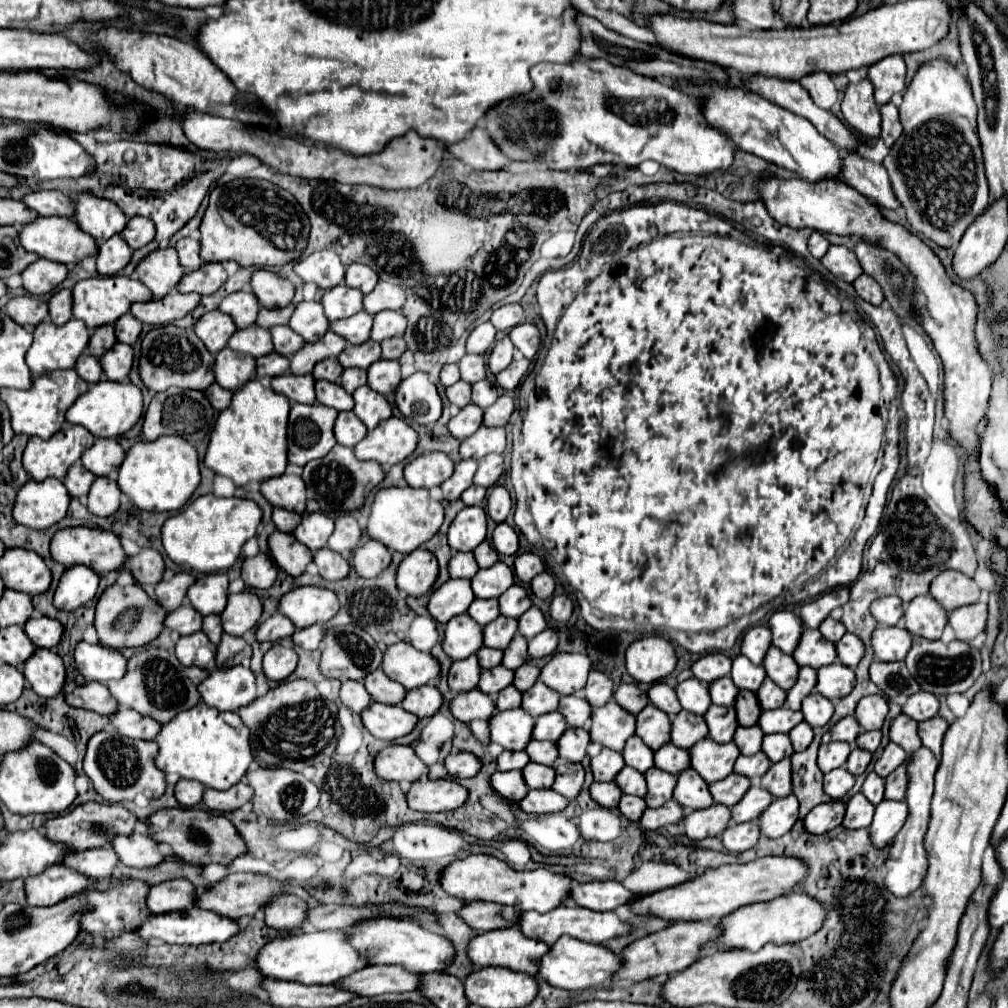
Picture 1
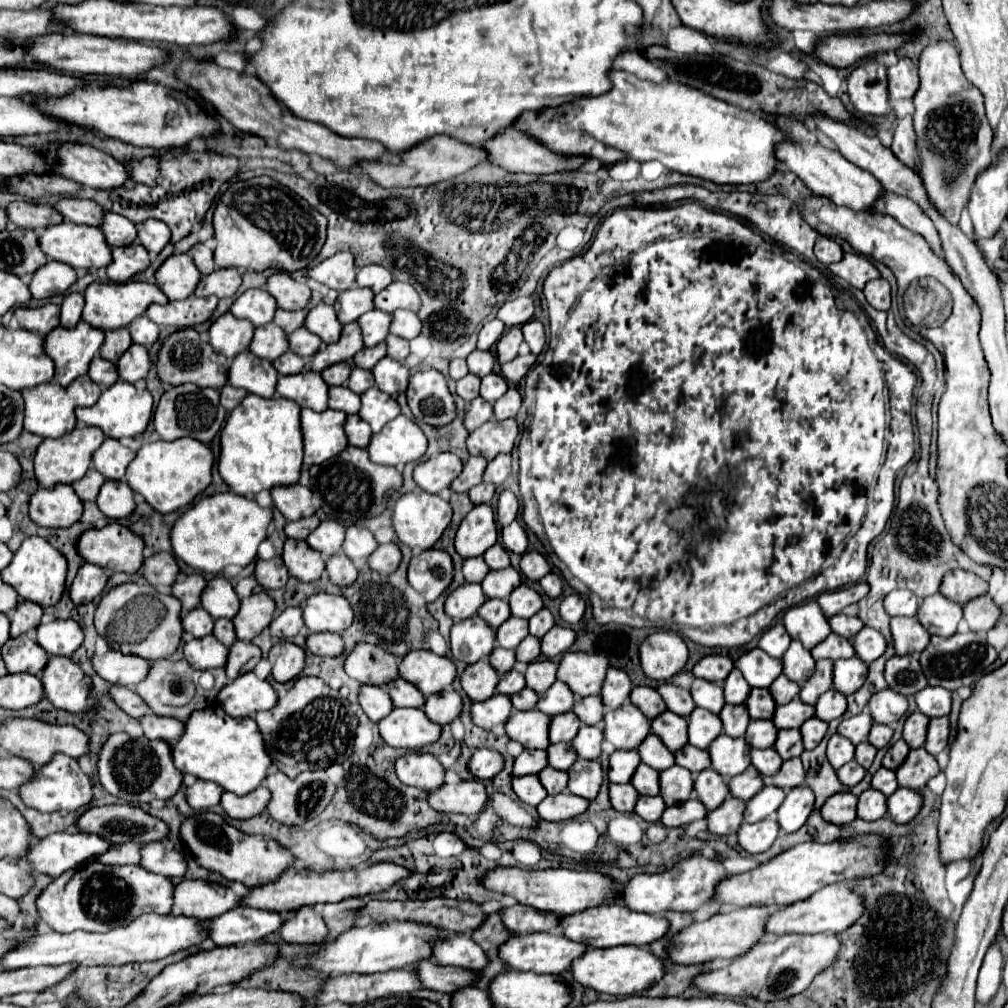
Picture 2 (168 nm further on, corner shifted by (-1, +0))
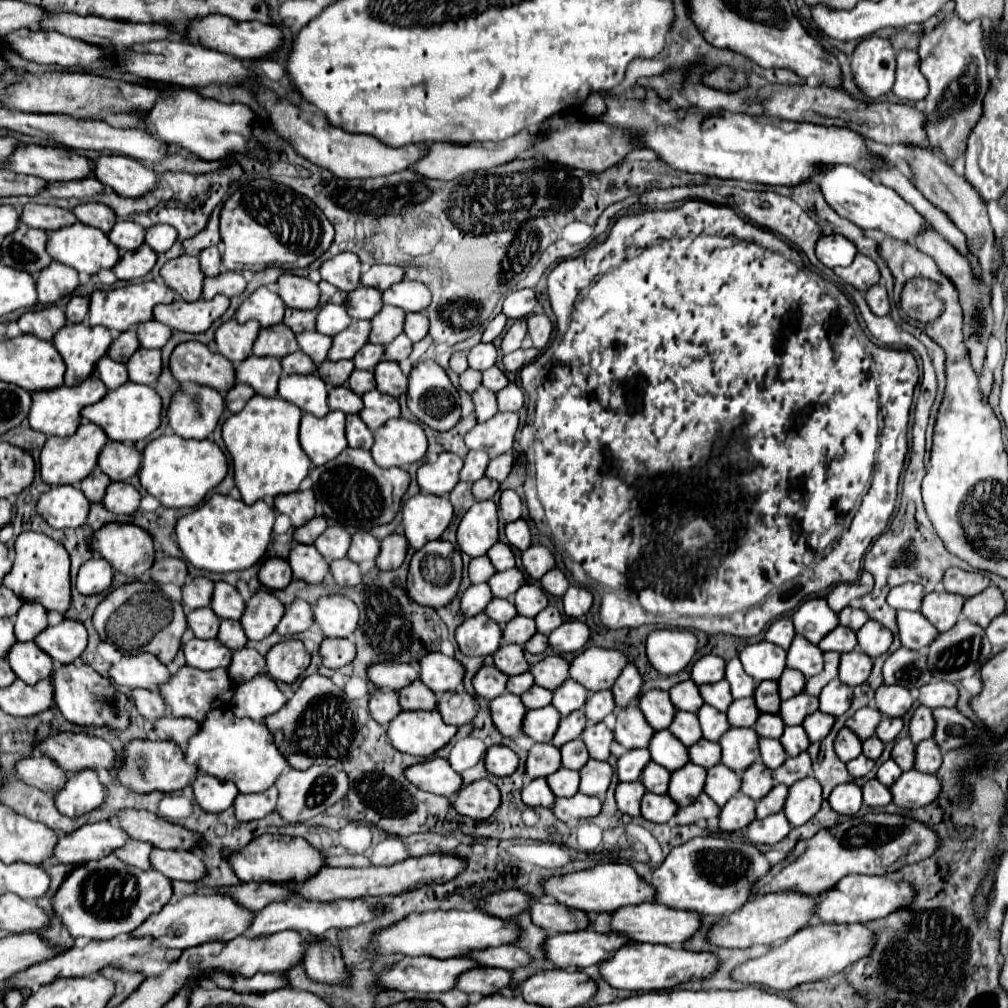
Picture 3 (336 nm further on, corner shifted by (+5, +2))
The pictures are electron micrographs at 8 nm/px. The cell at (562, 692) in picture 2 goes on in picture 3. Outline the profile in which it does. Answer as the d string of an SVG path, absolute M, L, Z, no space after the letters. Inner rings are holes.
M568 678L558 690L554 690L552 706L562 716L568 716L574 710L580 710L586 704L586 700L588 700L588 690L582 684L578 684L572 678Z

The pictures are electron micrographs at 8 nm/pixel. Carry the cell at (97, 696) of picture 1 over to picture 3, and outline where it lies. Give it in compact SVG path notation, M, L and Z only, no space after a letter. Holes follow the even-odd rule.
M134 690L132 698L136 702L136 708L142 716L146 716L148 720L158 720L162 716L168 714L166 702L162 700L162 696L158 692L150 692L150 690Z

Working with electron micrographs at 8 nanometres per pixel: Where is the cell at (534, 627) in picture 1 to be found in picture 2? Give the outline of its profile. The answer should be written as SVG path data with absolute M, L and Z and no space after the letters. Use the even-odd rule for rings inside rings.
M546 608L538 610L528 622L530 622L530 634L536 638L542 638L554 626L554 618L552 618L550 610L546 610Z

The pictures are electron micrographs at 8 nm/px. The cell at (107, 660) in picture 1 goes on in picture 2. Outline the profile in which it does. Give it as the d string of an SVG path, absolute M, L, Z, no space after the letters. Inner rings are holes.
M108 650L104 656L92 656L92 666L100 678L110 684L134 688L148 674L148 660L118 650Z

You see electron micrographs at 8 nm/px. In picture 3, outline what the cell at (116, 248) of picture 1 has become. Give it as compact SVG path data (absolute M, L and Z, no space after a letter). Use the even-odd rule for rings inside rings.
M144 244L138 250L132 250L132 252L122 254L122 258L120 258L114 274L120 280L124 280L124 282L144 278L154 268L156 258L158 258L158 254L154 250L150 250L150 246Z

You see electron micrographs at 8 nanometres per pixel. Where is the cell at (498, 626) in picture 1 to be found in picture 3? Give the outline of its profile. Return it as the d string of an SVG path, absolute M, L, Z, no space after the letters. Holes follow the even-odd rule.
M516 616L514 620L510 620L510 624L504 626L504 642L508 642L508 644L524 646L534 634L536 634L534 618Z

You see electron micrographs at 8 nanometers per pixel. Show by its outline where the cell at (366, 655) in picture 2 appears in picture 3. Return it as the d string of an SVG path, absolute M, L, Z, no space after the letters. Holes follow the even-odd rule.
M374 664L368 668L368 676L378 688L398 692L418 680L420 672L412 664Z

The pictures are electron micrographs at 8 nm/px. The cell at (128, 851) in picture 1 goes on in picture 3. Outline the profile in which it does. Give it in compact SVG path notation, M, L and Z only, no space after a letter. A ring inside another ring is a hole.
M154 848L152 866L170 880L198 882L208 874L206 864L194 852L188 850L158 850Z

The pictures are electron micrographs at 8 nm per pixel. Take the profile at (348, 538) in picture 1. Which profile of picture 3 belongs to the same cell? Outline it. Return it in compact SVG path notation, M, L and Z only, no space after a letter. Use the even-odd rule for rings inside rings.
M356 532L352 536L348 558L356 564L372 562L372 560L376 560L378 552L380 552L380 542L370 532Z

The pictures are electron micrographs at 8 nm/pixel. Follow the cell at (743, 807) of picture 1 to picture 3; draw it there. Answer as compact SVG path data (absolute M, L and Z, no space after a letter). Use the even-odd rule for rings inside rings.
M776 784L758 804L756 804L756 814L758 818L766 818L770 814L776 814L784 808L784 802L788 798L788 788L784 784Z

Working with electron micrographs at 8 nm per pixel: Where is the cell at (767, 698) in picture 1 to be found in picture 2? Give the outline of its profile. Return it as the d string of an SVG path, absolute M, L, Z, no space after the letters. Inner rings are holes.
M780 674L772 684L770 684L770 694L774 696L774 702L780 704L788 704L790 700L794 700L800 692L800 686L796 682L788 682L788 678L784 674Z

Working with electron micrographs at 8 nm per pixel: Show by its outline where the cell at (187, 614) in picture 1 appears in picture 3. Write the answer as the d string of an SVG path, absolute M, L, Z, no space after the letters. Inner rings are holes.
M198 608L198 610L192 610L186 618L188 618L188 626L194 630L196 638L210 640L210 638L218 636L220 618L214 614L214 610Z

